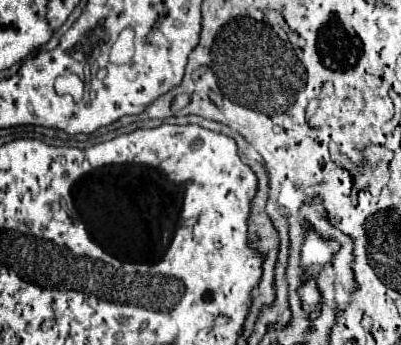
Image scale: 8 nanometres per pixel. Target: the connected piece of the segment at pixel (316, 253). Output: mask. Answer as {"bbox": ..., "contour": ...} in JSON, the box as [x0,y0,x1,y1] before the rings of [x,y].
{"bbox":[302,232,338,266],"contour":[[[308,232],[302,244],[302,266],[310,266],[310,264],[324,264],[330,262],[332,254],[338,250],[338,244],[332,240],[324,240],[318,238],[318,234]]]}

